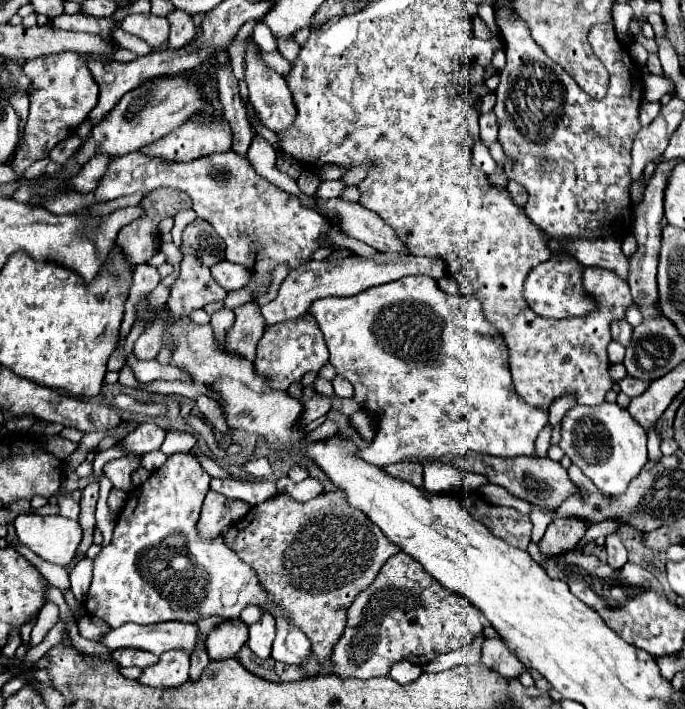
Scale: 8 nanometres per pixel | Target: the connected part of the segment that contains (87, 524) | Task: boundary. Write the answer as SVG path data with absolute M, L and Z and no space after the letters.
M89 482L89 484L85 486L83 498L81 498L81 502L79 502L79 506L81 506L81 520L79 520L79 524L81 524L81 530L83 530L83 540L81 540L81 544L79 544L79 548L77 548L75 560L67 566L69 572L77 566L77 562L79 562L81 558L87 556L87 550L89 550L89 546L93 544L95 504L97 504L97 496L99 496L99 482Z

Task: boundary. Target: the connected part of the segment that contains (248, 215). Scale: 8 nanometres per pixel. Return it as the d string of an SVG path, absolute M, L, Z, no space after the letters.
M233 150L225 152L225 154L213 154L213 156L201 156L197 160L191 162L169 162L163 158L153 158L153 156L145 156L143 152L131 152L123 158L115 158L109 164L107 176L103 176L103 180L99 182L99 186L95 188L95 196L99 202L107 202L107 200L115 200L119 196L127 196L127 194L135 194L135 192L151 192L155 188L177 188L187 192L193 198L193 210L197 212L199 218L207 220L215 232L225 240L225 258L229 262L237 262L241 266L245 266L251 274L249 282L245 284L245 288L249 288L253 292L253 298L259 298L263 294L267 294L269 284L271 284L271 276L275 272L275 268L279 264L289 266L289 270L307 264L313 256L313 252L317 248L323 248L325 244L321 242L323 236L327 236L327 240L335 246L335 248L349 248L355 254L361 256L374 256L377 250L371 250L367 244L349 238L347 234L343 234L339 228L331 226L321 214L317 214L315 210L305 208L297 196L283 192L281 188L277 188L275 184L271 184L269 180L265 180L263 176L259 176L255 172L255 168L251 166L247 156L241 156Z

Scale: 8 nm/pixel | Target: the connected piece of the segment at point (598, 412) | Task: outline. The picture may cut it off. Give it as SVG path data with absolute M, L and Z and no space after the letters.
M603 402L599 406L573 406L563 418L563 432L559 446L577 464L587 478L605 494L625 494L631 480L647 462L647 432L637 424L619 404Z

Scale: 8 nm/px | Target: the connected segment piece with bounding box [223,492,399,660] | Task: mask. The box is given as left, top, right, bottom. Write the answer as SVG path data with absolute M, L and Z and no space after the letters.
M341 492L319 494L309 502L297 502L287 494L277 494L263 504L253 506L237 524L227 530L227 536L223 534L223 538L225 544L257 572L261 588L269 592L269 600L283 604L291 616L291 624L311 640L317 660L331 656L333 644L341 638L345 628L345 610L349 608L349 602L353 602L353 596L357 596L357 592L365 590L375 580L389 556L399 552L399 548L391 544L365 514L345 504Z

